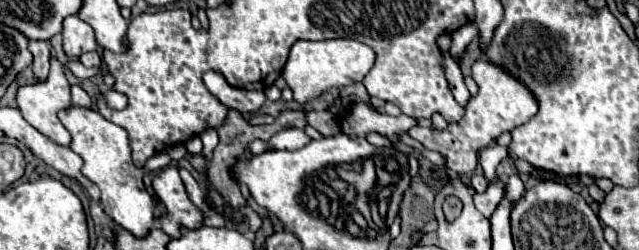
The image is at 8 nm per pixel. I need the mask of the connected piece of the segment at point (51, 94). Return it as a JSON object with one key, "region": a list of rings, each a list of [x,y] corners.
{"region":[[[55,58],[51,60],[49,80],[47,82],[37,82],[33,86],[21,86],[17,90],[17,104],[19,104],[19,110],[21,110],[23,118],[33,128],[37,128],[41,134],[45,134],[47,138],[51,138],[59,146],[69,146],[71,144],[71,134],[67,132],[67,128],[57,118],[57,112],[59,110],[67,110],[67,108],[73,106],[73,102],[71,102],[71,84],[67,82],[61,64]]]}

